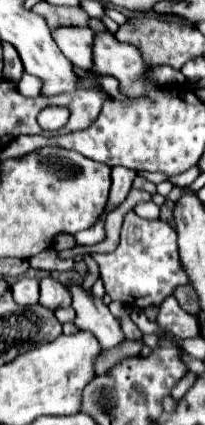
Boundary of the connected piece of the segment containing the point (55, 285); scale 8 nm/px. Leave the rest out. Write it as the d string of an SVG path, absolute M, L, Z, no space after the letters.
M44 277L40 281L40 303L54 311L56 307L68 307L72 303L72 297L64 283L52 277Z

